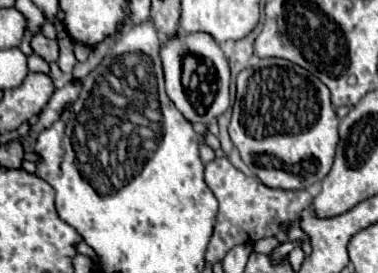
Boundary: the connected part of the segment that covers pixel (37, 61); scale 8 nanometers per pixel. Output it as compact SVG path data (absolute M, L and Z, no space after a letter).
M35 53L28 56L27 61L29 71L31 71L31 68L33 68L33 72L49 74L49 64Z

